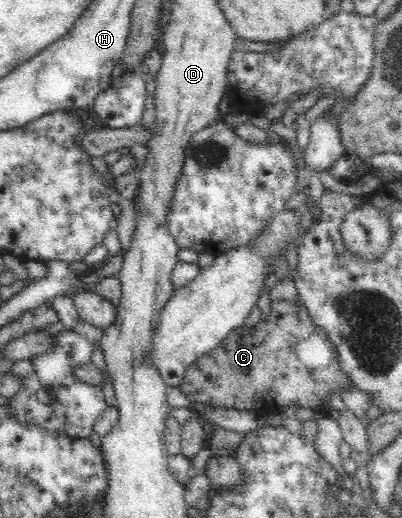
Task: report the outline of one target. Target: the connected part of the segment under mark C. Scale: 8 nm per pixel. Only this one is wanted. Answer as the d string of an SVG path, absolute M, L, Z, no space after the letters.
M287 300L271 303L271 312L266 323L251 327L243 324L237 327L227 338L224 338L219 346L197 357L185 370L180 389L190 400L199 402L210 408L225 408L247 410L263 415L263 402L271 400L275 406L282 410L286 407L303 407L312 409L321 402L329 402L331 394L339 392L339 386L351 387L348 380L344 381L339 361L337 361L337 349L329 343L329 337L321 330L308 315L305 305L299 300L299 304Z

